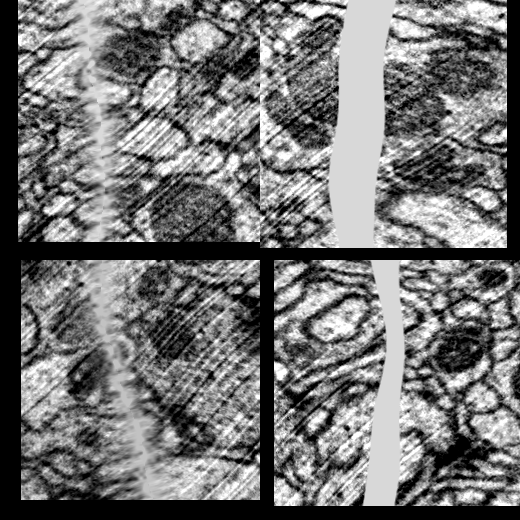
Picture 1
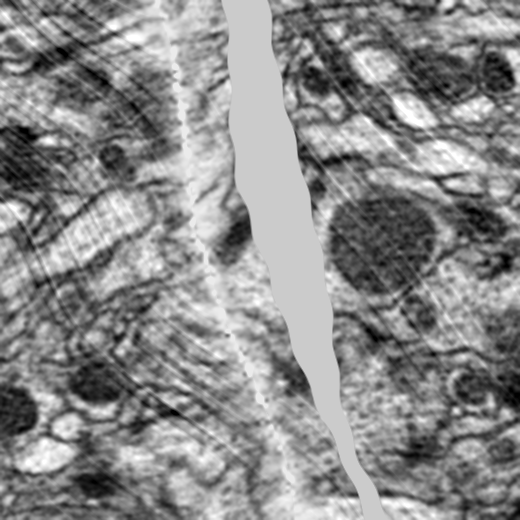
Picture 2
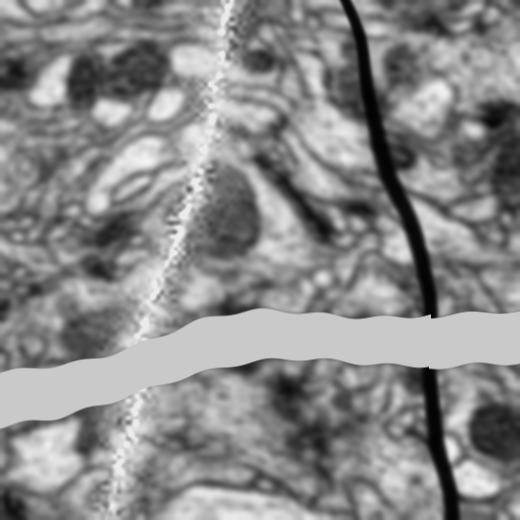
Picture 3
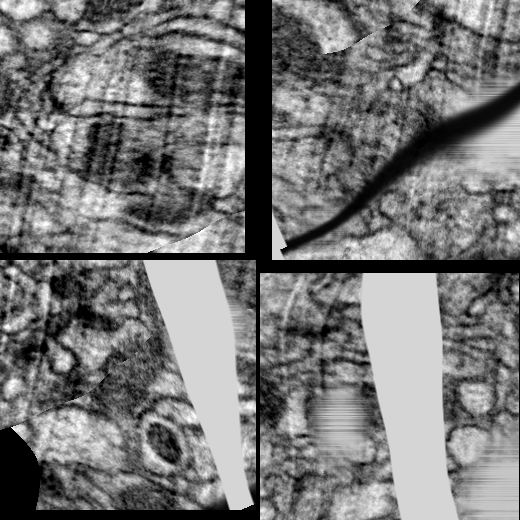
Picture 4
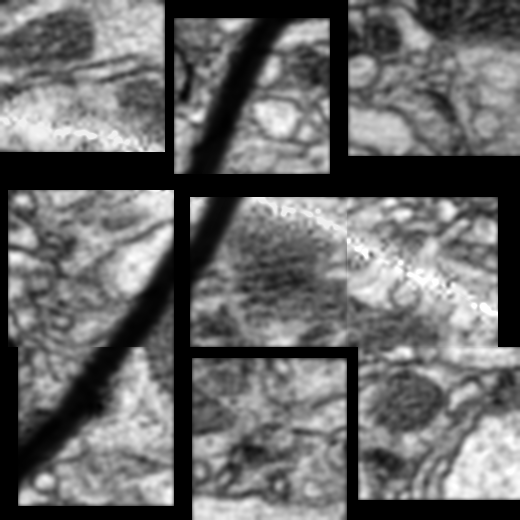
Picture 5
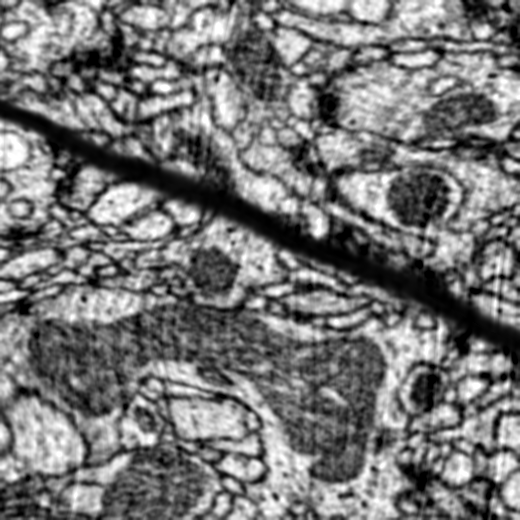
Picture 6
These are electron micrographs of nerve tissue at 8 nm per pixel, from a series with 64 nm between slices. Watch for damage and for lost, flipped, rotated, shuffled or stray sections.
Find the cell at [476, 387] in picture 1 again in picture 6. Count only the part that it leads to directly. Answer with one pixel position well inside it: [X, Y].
[502, 464]

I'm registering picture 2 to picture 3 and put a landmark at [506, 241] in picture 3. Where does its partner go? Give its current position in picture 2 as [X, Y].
[28, 245]

